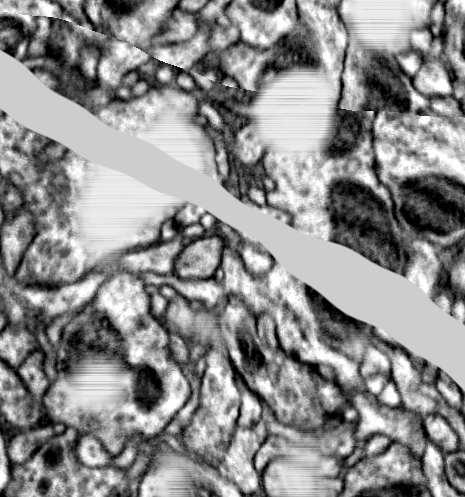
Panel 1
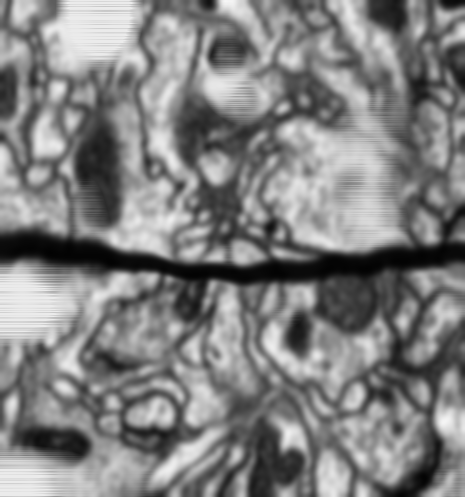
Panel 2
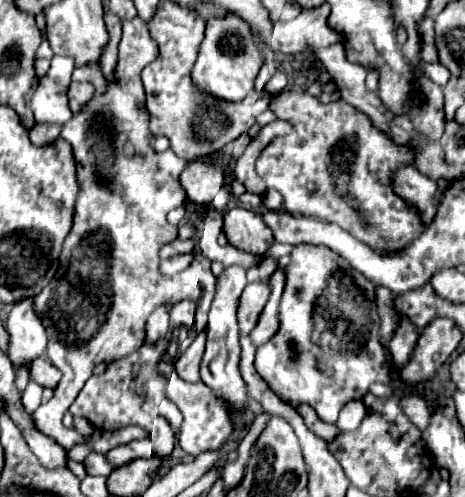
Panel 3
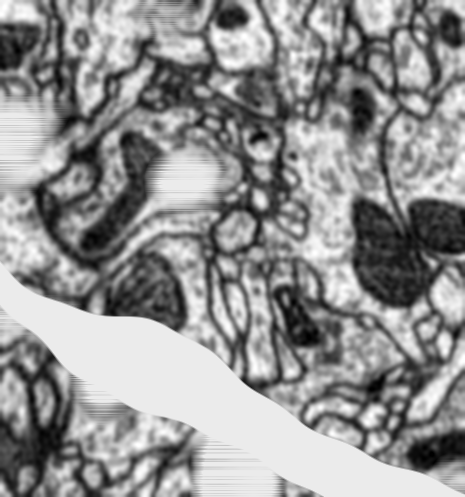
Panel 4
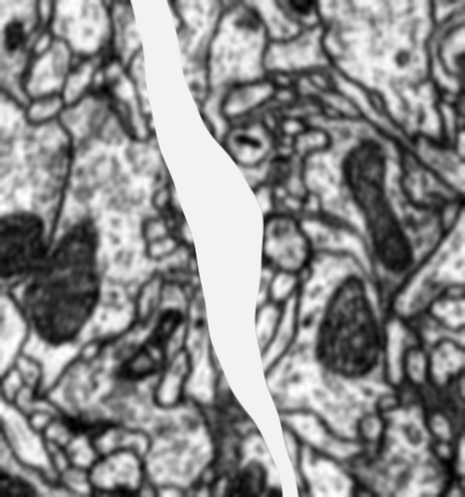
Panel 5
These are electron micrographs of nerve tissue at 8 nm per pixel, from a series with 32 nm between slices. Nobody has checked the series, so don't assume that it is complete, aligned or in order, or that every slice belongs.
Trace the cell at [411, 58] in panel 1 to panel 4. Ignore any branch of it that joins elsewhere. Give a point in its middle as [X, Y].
[381, 67]

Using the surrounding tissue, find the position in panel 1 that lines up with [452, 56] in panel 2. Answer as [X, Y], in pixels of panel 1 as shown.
[17, 30]

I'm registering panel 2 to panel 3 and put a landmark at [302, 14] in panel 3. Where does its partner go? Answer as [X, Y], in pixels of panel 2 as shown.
[308, 34]

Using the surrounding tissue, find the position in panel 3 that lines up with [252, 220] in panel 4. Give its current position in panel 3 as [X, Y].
[231, 219]

